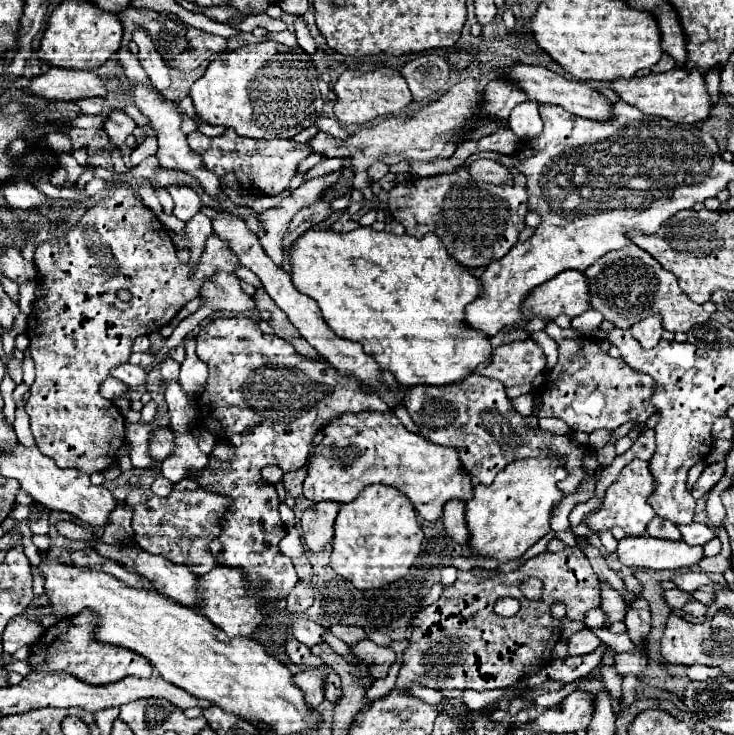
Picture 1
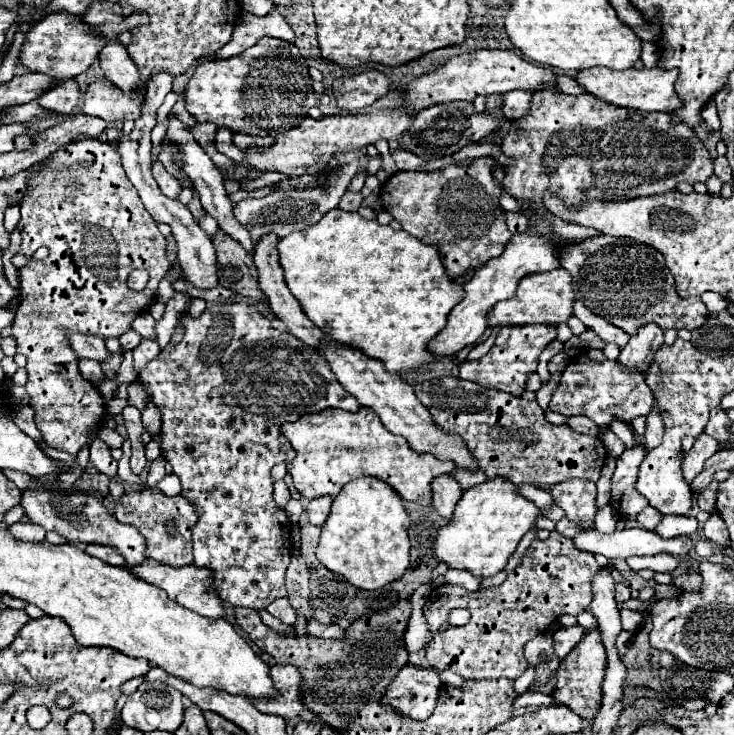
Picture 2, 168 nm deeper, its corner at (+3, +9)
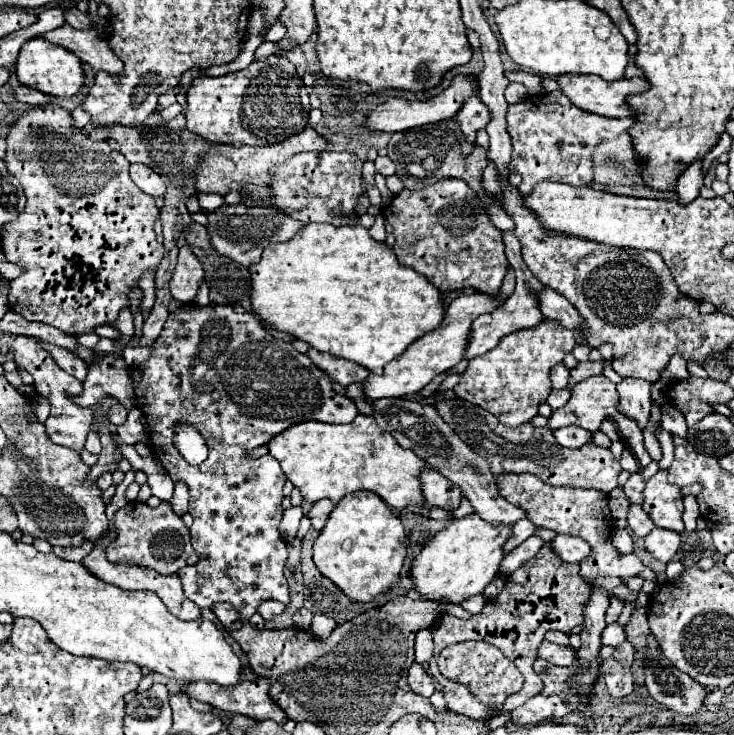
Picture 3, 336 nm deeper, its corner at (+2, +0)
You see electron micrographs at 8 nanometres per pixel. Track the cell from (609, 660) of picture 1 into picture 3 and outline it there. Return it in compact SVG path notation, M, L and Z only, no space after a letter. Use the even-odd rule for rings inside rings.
M501 474L497 478L497 488L499 494L523 508L527 512L527 518L535 526L551 528L553 532L561 534L575 534L581 536L589 546L591 546L591 556L587 556L579 566L581 566L581 576L593 578L593 576L637 576L637 572L643 570L641 560L637 560L635 554L621 556L615 552L611 546L611 530L613 530L613 520L611 520L611 510L607 504L607 494L601 490L581 490L581 488L567 488L567 486L549 486L537 480L533 474Z

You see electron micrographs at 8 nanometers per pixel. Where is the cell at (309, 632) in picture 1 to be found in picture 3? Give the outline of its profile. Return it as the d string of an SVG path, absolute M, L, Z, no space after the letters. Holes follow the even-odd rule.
M263 600L263 602L259 604L259 608L257 608L257 612L259 612L265 620L271 620L273 616L281 614L283 610L285 610L285 606L283 606L281 602L277 602L277 600Z

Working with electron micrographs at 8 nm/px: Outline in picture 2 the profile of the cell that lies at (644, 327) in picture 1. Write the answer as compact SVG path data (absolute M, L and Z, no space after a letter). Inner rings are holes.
M656 323L642 325L636 335L630 337L628 345L620 351L618 361L626 367L644 371L652 363L652 351L664 343L664 335Z

